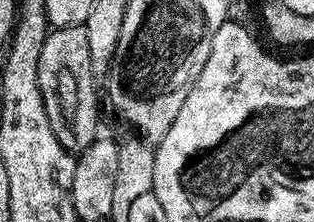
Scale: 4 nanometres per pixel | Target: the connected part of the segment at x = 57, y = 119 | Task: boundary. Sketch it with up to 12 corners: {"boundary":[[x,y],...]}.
{"boundary":[[84,27],[49,30],[38,85],[69,149],[98,138],[98,77]]}

